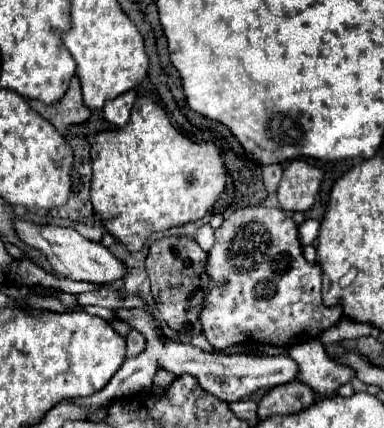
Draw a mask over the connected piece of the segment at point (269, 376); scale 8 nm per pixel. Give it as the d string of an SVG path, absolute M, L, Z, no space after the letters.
M114 308L114 314L122 322L136 328L146 338L146 346L134 360L126 360L120 366L120 370L112 376L112 380L100 392L96 392L96 394L92 394L88 398L74 398L72 402L76 402L76 404L86 404L86 406L94 408L94 406L100 406L100 404L104 404L104 402L108 402L112 398L120 398L120 396L150 390L152 388L152 378L156 376L156 372L160 368L166 370L166 372L172 372L175 376L182 376L183 374L196 376L204 390L210 390L212 394L216 394L224 402L238 402L240 398L244 398L246 394L256 392L258 388L280 386L280 384L292 382L296 378L296 372L298 372L296 362L292 358L288 358L288 356L250 356L250 354L204 352L204 350L200 350L200 348L196 348L192 344L172 342L170 338L166 338L146 310L140 310L140 308Z

